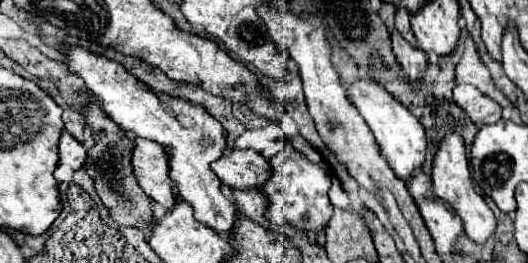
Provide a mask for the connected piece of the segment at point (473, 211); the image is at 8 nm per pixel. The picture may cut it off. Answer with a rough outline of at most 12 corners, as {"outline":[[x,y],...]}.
{"outline":[[447,134],[433,162],[433,194],[485,244],[497,226],[473,188],[463,138]]}

